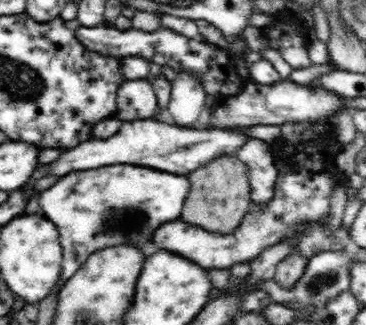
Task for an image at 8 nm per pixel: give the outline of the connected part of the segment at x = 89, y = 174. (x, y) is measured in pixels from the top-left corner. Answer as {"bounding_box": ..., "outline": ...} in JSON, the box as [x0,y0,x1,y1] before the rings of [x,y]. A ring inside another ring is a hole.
{"bounding_box":[37,165,189,281],"outline":[[[107,165],[97,169],[77,170],[62,176],[54,186],[39,193],[37,199],[41,215],[53,221],[61,233],[62,253],[65,255],[65,273],[61,273],[61,281],[65,281],[69,273],[77,273],[81,263],[85,263],[89,255],[99,252],[100,249],[113,245],[134,245],[146,250],[148,245],[145,243],[155,229],[181,217],[181,209],[189,189],[189,181],[185,175],[173,175],[167,173],[167,170],[157,171],[139,165]]]}

